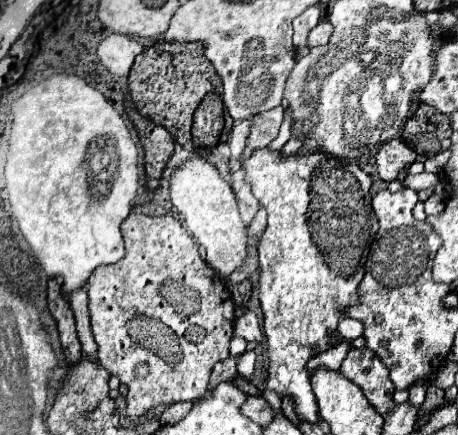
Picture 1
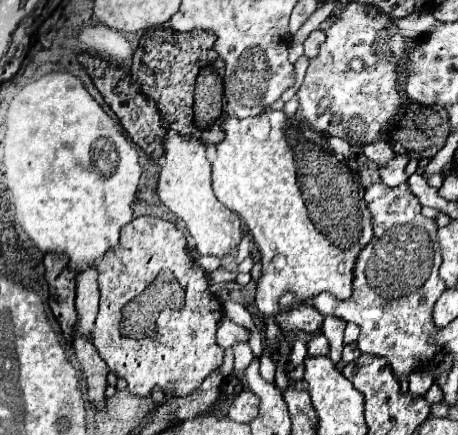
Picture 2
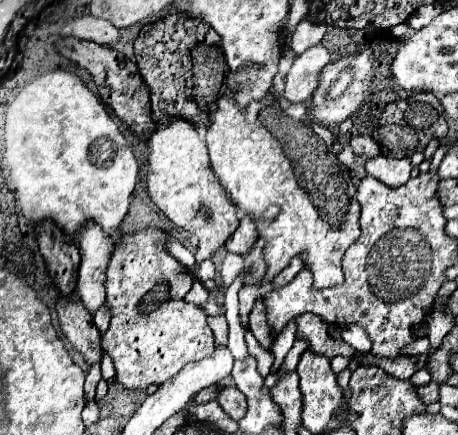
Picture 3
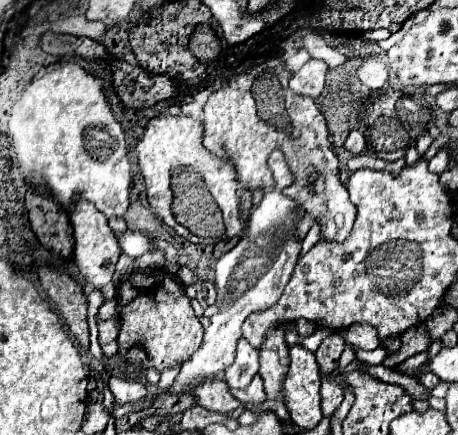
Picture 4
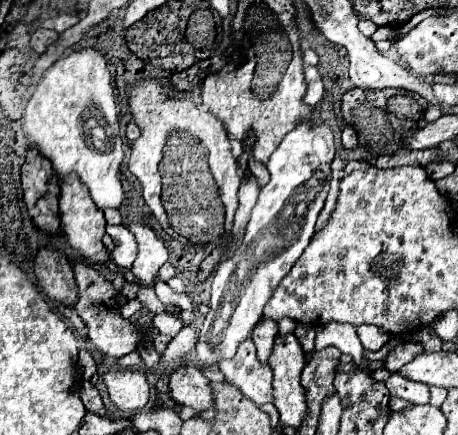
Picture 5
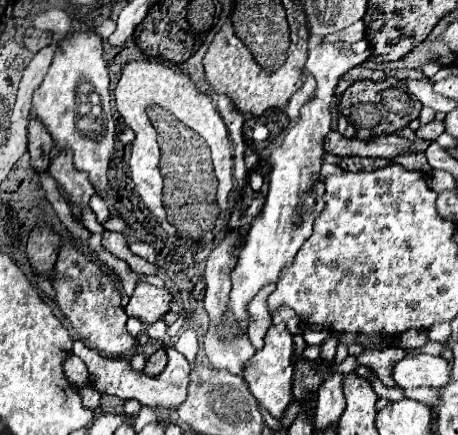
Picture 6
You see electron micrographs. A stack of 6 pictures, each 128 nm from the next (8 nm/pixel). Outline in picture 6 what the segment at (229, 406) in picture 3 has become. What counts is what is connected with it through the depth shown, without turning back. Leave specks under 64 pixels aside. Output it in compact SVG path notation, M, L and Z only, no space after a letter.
M74 340L72 354L76 354L88 368L88 382L96 392L118 396L120 400L138 400L142 406L164 406L164 408L176 408L176 404L182 404L186 400L186 386L188 386L188 372L190 364L188 360L176 352L174 348L168 348L168 366L158 376L146 376L144 372L134 372L130 366L130 360L112 360L100 356L96 350L88 348L82 340Z

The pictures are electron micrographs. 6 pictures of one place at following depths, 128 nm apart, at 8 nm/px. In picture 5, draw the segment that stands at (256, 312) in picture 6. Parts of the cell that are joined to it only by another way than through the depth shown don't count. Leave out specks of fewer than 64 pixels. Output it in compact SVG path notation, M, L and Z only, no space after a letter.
M262 318L252 330L252 342L256 344L262 364L268 364L268 356L272 352L272 340L276 338L276 332L278 332L278 324L270 318Z

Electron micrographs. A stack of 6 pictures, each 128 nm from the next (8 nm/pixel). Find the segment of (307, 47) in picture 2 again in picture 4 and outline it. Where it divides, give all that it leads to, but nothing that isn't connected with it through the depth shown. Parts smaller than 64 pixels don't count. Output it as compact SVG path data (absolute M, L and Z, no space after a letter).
M310 60L306 62L290 80L290 90L302 96L310 96L310 98L318 98L324 90L324 82L326 82L326 70L328 66L322 60Z

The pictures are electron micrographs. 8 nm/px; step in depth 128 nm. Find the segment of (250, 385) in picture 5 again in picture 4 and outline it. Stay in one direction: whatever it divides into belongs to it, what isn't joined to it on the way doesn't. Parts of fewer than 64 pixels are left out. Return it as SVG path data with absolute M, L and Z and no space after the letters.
M238 340L238 352L232 366L224 370L226 382L232 389L244 389L258 374L258 348L250 346L246 340Z

